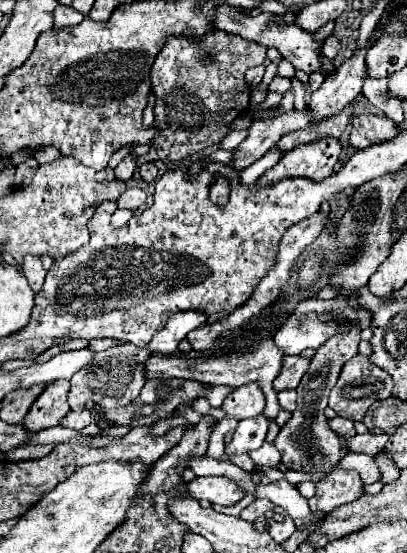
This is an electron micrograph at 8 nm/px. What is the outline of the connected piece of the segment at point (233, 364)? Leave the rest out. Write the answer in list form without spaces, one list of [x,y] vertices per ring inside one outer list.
[[[263,338],[257,344],[253,344],[251,352],[237,352],[237,354],[227,354],[227,356],[195,356],[195,358],[183,358],[183,356],[153,356],[145,364],[145,376],[147,378],[187,378],[187,380],[197,380],[197,382],[207,382],[207,384],[223,384],[223,386],[241,386],[249,382],[259,382],[263,392],[267,394],[267,406],[263,414],[269,420],[275,420],[279,414],[279,404],[277,404],[277,392],[273,390],[273,380],[279,376],[281,366],[283,366],[283,356],[285,352],[279,352],[275,348],[273,338]]]

